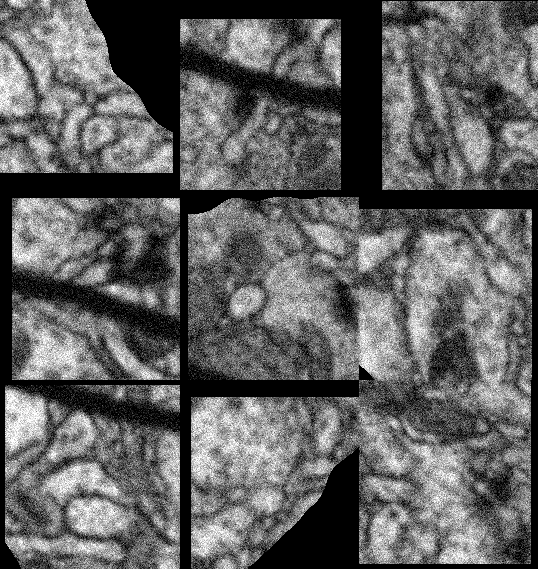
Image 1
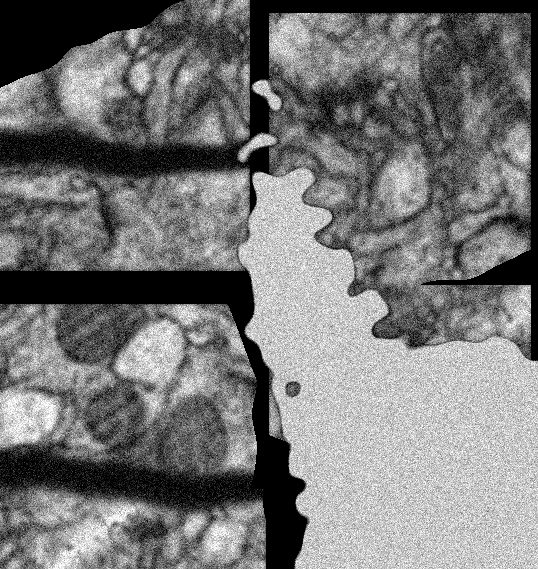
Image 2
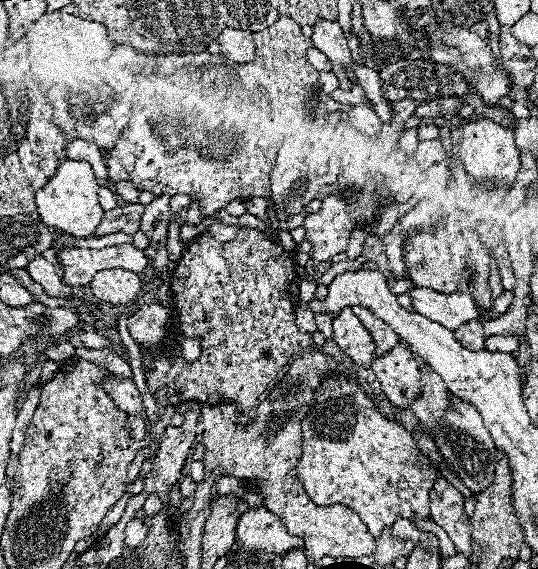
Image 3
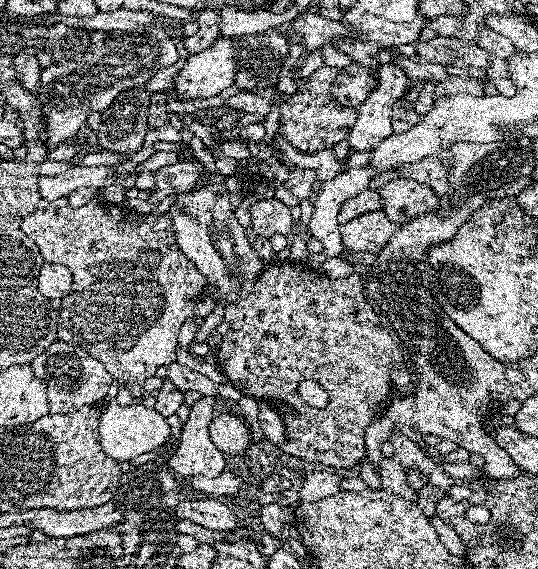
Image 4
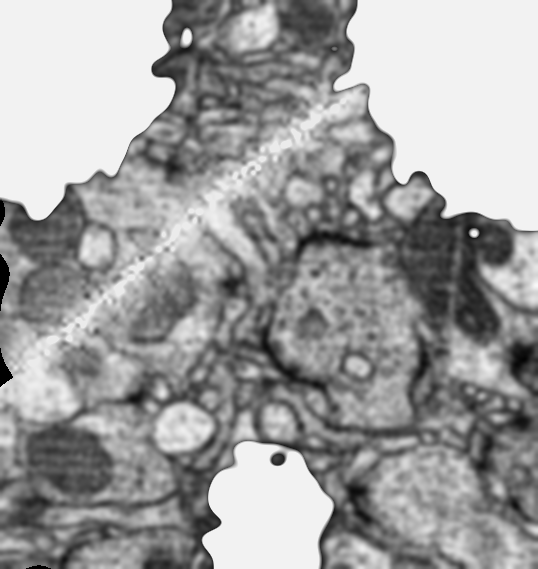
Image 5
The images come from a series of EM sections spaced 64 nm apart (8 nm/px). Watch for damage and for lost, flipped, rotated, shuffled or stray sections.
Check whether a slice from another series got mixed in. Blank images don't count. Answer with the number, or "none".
none

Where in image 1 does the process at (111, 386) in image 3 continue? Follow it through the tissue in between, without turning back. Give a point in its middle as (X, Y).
(509, 276)

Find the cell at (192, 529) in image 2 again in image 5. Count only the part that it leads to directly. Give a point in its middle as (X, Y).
(137, 145)

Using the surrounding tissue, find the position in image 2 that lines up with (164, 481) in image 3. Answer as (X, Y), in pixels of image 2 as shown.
(19, 187)

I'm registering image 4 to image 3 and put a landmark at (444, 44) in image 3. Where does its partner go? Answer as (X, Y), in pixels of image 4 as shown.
(98, 82)

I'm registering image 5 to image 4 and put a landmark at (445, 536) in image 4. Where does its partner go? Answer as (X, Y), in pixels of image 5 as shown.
(495, 483)

